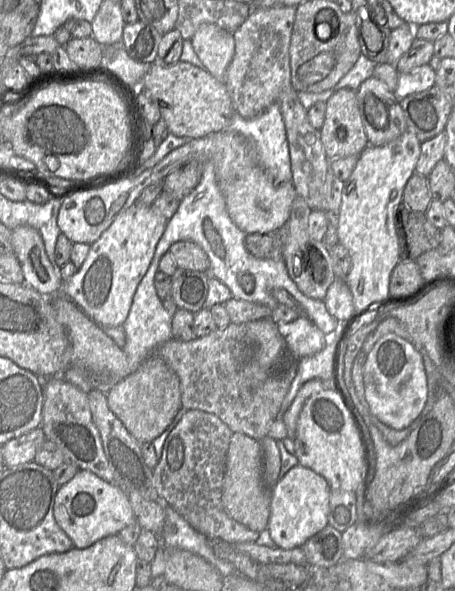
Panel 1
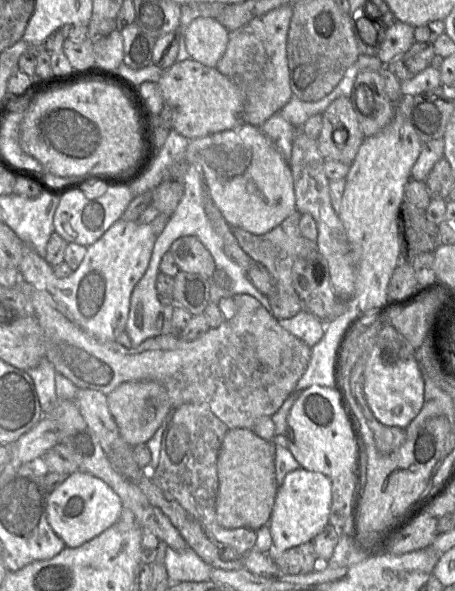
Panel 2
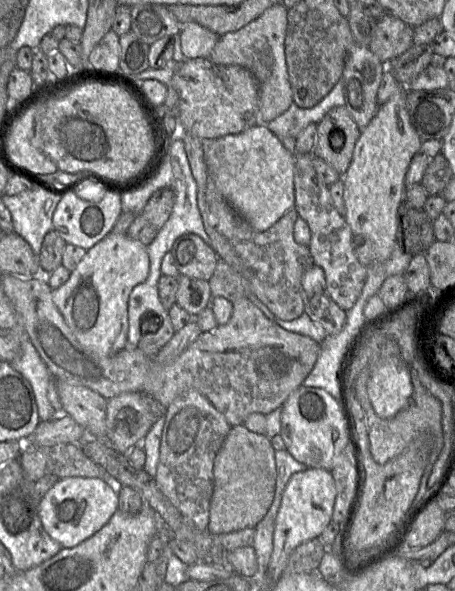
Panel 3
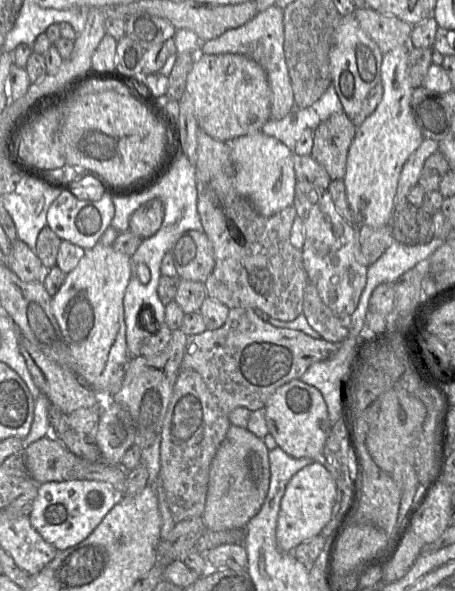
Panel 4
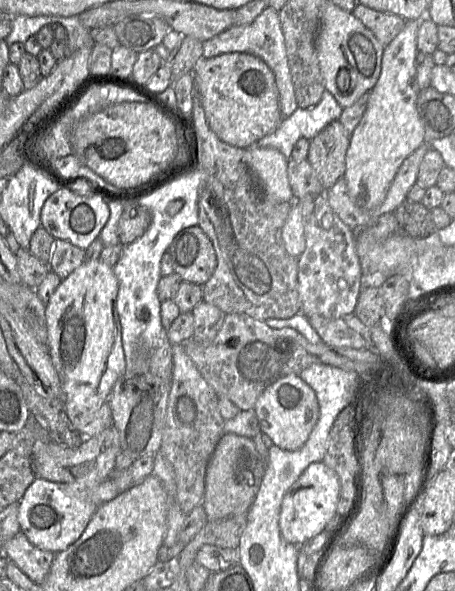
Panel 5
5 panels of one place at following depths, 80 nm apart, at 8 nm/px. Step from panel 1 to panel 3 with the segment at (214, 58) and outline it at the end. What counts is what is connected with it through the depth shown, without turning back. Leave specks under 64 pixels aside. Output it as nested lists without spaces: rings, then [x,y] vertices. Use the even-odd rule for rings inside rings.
[[[195,22],[184,24],[179,35],[181,49],[187,59],[199,57],[209,58],[210,53],[220,37]]]

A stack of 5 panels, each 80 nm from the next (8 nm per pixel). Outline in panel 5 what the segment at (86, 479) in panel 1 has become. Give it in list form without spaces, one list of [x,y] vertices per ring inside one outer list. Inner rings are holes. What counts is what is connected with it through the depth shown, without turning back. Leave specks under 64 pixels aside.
[[[36,477],[20,499],[18,511],[20,531],[36,547],[59,553],[77,541],[96,510],[119,493],[110,479],[87,490]]]

